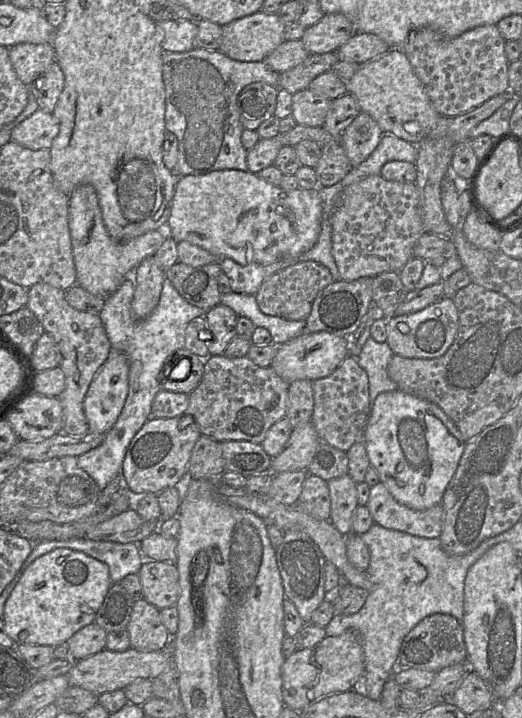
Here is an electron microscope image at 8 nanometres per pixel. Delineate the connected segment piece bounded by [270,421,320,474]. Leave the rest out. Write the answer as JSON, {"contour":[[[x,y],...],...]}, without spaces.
{"contour":[[[311,421],[294,427],[284,450],[272,458],[270,472],[307,470],[319,442]]]}

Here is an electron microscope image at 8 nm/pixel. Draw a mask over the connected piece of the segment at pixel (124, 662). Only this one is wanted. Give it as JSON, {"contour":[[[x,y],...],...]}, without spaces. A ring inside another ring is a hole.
{"contour":[[[133,648],[124,652],[104,649],[85,659],[75,661],[65,676],[70,683],[70,687],[81,687],[95,695],[100,695],[122,690],[138,678],[153,680],[172,666],[173,660],[170,648],[153,652],[142,652]]]}

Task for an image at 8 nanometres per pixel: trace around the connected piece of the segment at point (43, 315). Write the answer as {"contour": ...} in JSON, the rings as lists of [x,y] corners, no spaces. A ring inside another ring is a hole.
{"contour":[[[39,282],[28,289],[26,305],[49,333],[62,355],[59,367],[65,375],[65,388],[57,397],[63,409],[62,432],[68,436],[85,436],[89,433],[84,413],[84,398],[98,370],[107,360],[112,349],[99,314],[76,310],[65,298],[65,291]]]}

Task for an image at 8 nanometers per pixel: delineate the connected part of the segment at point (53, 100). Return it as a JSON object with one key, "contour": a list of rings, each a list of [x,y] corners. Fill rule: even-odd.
{"contour":[[[54,61],[29,87],[36,97],[39,109],[52,113],[65,84],[64,73]]]}

